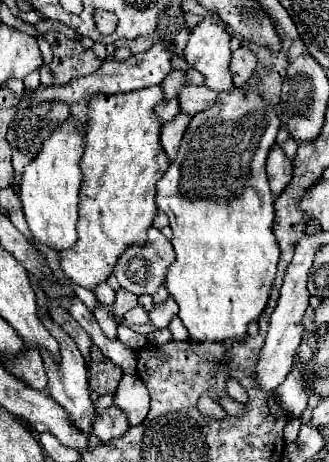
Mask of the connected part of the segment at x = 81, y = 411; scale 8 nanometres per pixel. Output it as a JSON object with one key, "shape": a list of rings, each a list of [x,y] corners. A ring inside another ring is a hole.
{"shape":[[[40,308],[38,310],[46,328],[50,330],[50,334],[58,340],[60,344],[60,354],[62,354],[62,362],[60,366],[54,364],[54,360],[44,352],[42,358],[44,358],[44,368],[46,368],[46,376],[48,376],[48,396],[58,404],[62,406],[66,412],[68,412],[68,418],[72,422],[72,426],[76,426],[80,432],[92,436],[92,418],[96,416],[96,410],[94,410],[94,404],[90,400],[90,388],[88,388],[88,370],[86,370],[86,362],[76,346],[76,342],[72,342],[72,338],[68,338],[68,334],[64,334],[64,330],[52,322],[48,316],[46,316],[46,308]]]}

